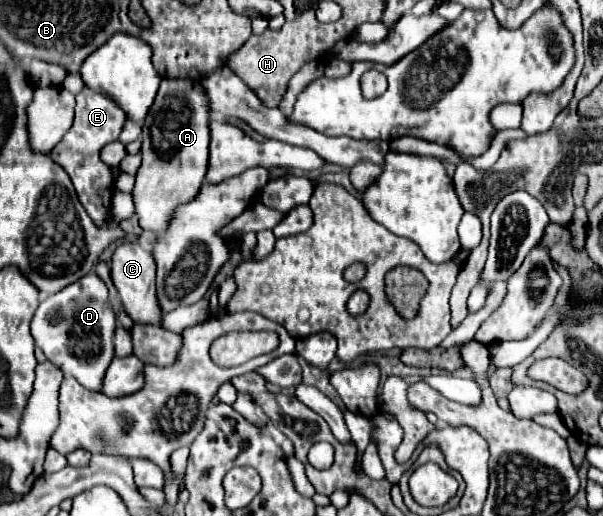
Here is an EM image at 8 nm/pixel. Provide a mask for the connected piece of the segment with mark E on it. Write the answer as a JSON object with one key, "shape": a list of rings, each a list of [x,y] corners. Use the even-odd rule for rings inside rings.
{"shape":[[[84,87],[76,95],[74,125],[60,139],[60,143],[50,151],[52,159],[56,159],[56,163],[60,163],[70,175],[80,203],[84,205],[90,219],[100,229],[106,229],[112,219],[110,209],[112,209],[112,193],[114,193],[114,173],[112,173],[112,167],[100,159],[100,151],[104,145],[118,139],[118,135],[122,133],[124,121],[126,121],[124,111],[110,97]]]}

